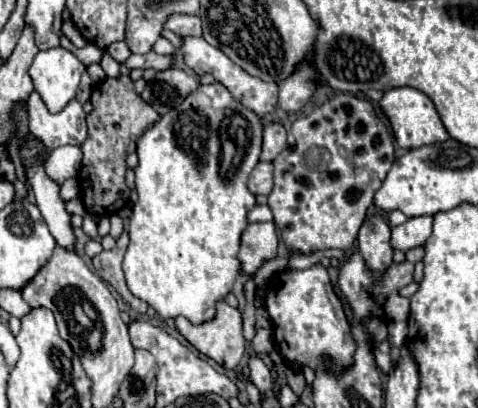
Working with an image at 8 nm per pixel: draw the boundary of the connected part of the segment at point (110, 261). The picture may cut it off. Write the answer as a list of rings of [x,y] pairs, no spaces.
[[[124,231],[118,239],[116,239],[116,247],[110,249],[110,251],[102,251],[94,257],[94,269],[96,269],[96,275],[110,283],[118,295],[138,313],[146,313],[148,305],[144,301],[140,301],[138,297],[134,297],[128,287],[126,287],[126,281],[124,281],[124,273],[122,273],[122,257],[124,257],[124,251],[128,247],[128,233]]]

